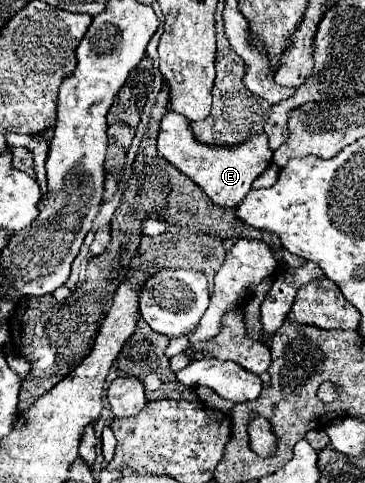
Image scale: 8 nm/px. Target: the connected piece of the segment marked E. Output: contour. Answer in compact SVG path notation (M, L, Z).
M172 109L162 117L160 133L158 133L158 153L178 167L184 175L188 175L208 197L212 203L222 207L236 207L252 189L252 181L272 163L272 151L268 147L268 137L264 133L256 133L238 145L206 145L196 141L190 121Z

